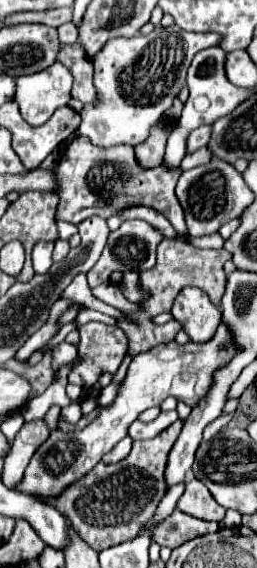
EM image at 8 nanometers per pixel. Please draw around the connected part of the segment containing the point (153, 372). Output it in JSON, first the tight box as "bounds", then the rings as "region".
{"bounds":[17,322,237,494],"region":[[[223,322],[219,324],[217,334],[209,342],[187,342],[183,346],[177,342],[169,342],[137,354],[113,404],[105,408],[99,418],[81,432],[55,430],[33,454],[25,470],[25,478],[17,486],[17,490],[23,494],[61,494],[65,486],[83,478],[101,460],[103,454],[107,454],[121,438],[125,438],[129,424],[141,414],[141,410],[151,408],[153,402],[163,402],[167,396],[173,396],[185,402],[189,408],[197,406],[197,402],[201,402],[201,398],[209,394],[209,386],[213,386],[213,374],[221,370],[221,366],[227,366],[233,354],[237,354],[237,344],[233,342],[233,334],[229,334],[229,326],[225,326]]]}

